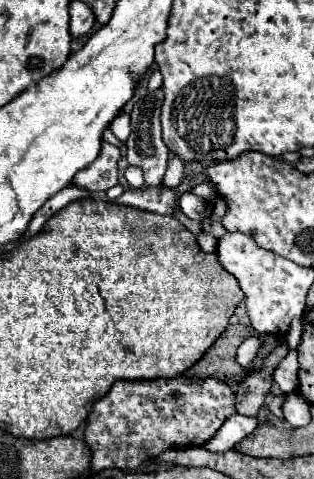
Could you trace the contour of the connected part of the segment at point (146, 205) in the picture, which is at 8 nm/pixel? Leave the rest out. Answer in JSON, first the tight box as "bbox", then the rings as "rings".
{"bbox":[112,188,176,214],"rings":[[[142,188],[142,190],[128,190],[122,196],[112,201],[118,204],[128,204],[134,208],[158,212],[158,214],[172,214],[176,194],[164,188]]]}

